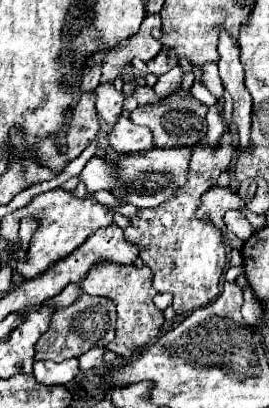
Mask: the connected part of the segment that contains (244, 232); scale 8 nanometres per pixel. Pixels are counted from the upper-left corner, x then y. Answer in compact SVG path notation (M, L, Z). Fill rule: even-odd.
M227 211L223 221L225 221L227 231L231 231L241 241L247 241L253 235L253 227L249 225L247 217L243 215L243 211Z

